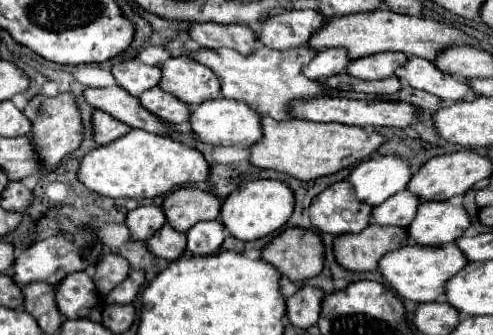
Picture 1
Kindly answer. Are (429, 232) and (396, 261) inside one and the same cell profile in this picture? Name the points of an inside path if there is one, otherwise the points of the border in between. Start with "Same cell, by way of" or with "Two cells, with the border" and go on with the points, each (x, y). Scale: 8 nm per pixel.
Two cells, with the border (408, 243), (414, 245), (421, 245), (424, 247), (441, 247), (447, 245), (448, 243), (456, 242)

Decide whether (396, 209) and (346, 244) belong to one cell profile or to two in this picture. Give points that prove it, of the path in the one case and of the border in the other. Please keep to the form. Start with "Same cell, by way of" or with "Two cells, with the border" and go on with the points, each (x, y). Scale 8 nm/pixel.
Two cells, with the border (371, 224), (383, 226), (396, 226), (405, 229)

